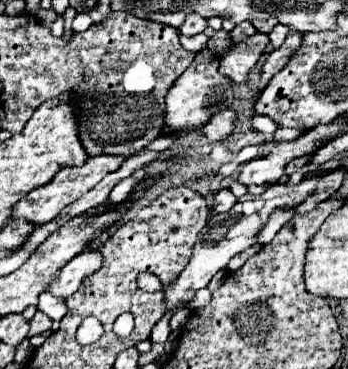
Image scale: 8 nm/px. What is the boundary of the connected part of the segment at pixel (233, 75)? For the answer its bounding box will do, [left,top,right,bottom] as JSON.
[220,32,268,82]

